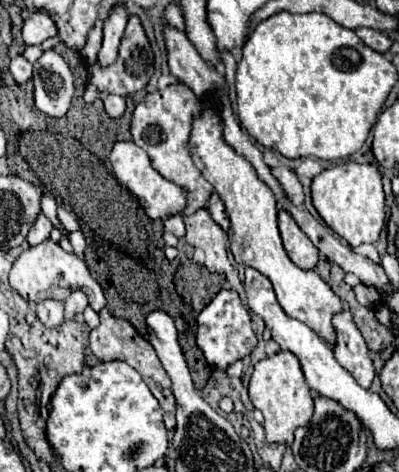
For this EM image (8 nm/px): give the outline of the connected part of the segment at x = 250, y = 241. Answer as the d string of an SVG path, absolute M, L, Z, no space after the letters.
M212 94L200 100L200 112L192 120L190 154L194 164L200 168L204 178L214 186L214 190L218 192L218 196L226 206L226 212L230 216L230 230L232 230L230 248L232 248L234 260L242 266L252 266L264 276L268 276L284 312L290 318L296 318L308 324L328 344L334 344L334 328L330 320L336 312L342 310L342 302L314 270L302 270L288 258L276 224L278 220L276 196L256 176L256 170L252 168L252 164L244 156L236 154L230 144L226 144L222 136L218 94Z

